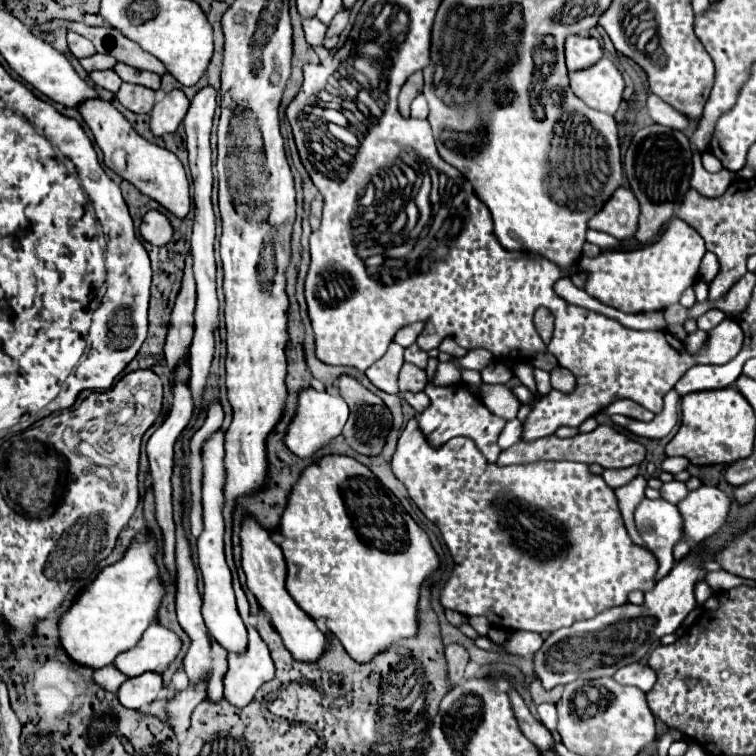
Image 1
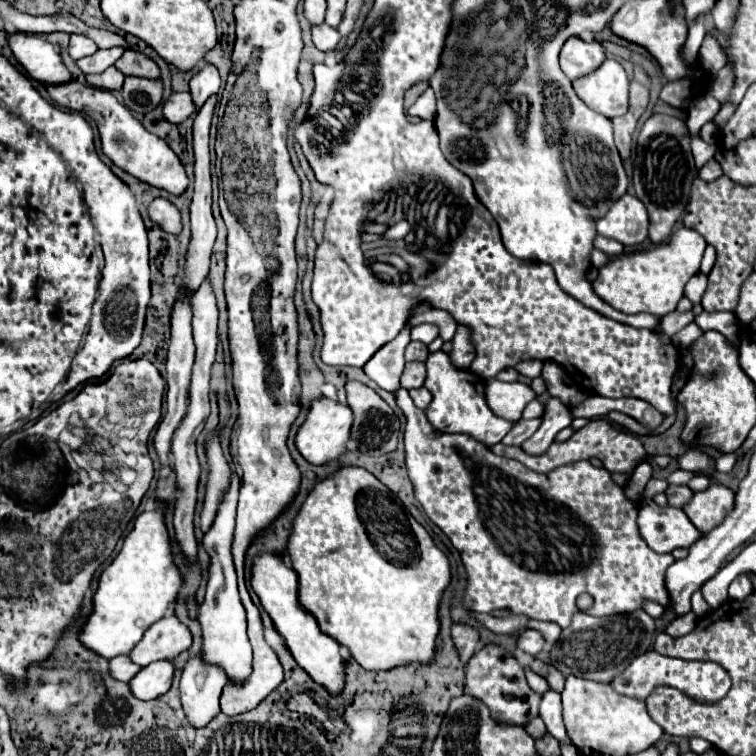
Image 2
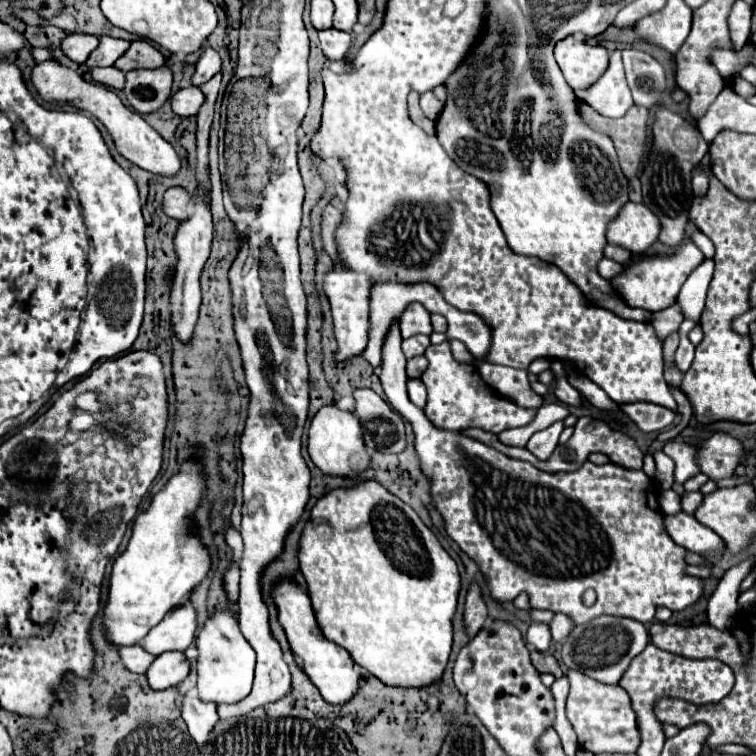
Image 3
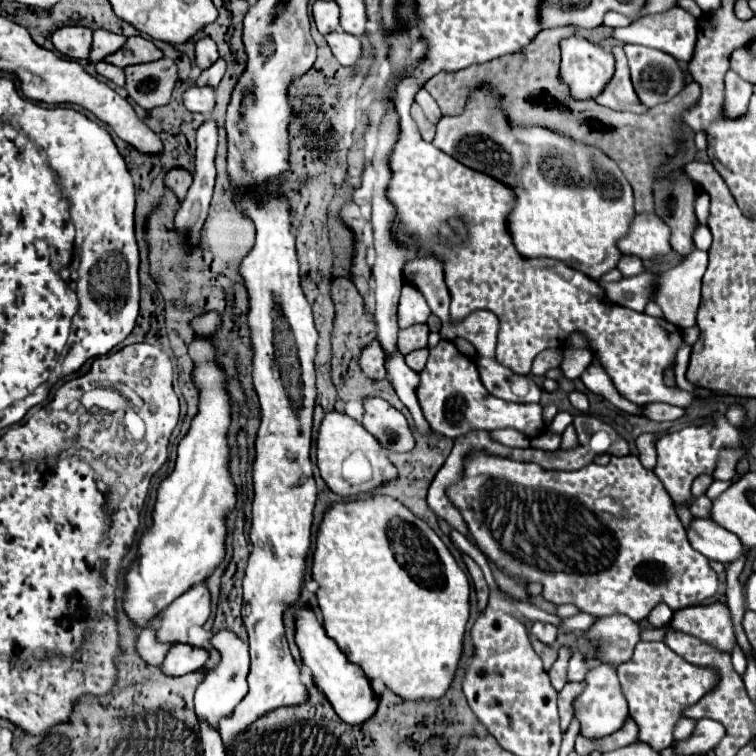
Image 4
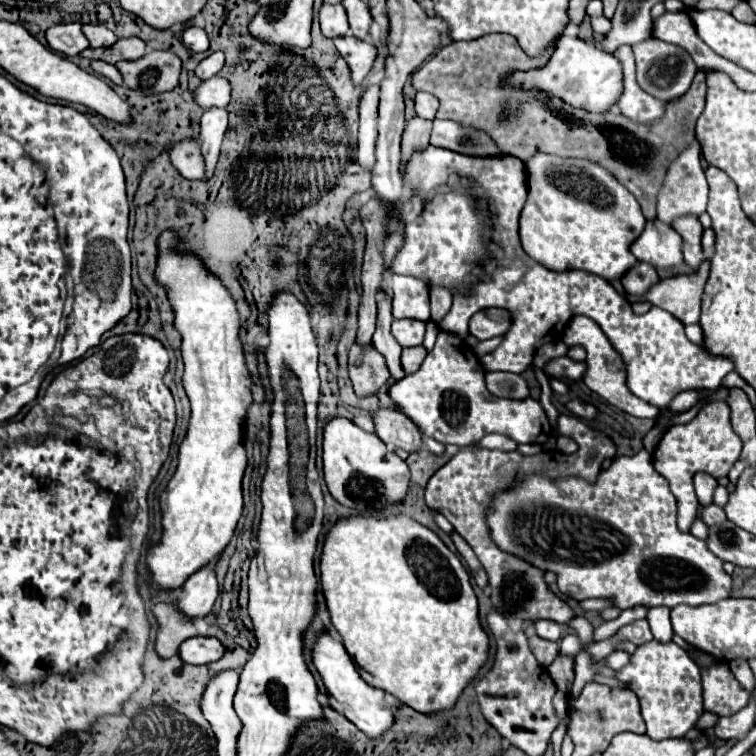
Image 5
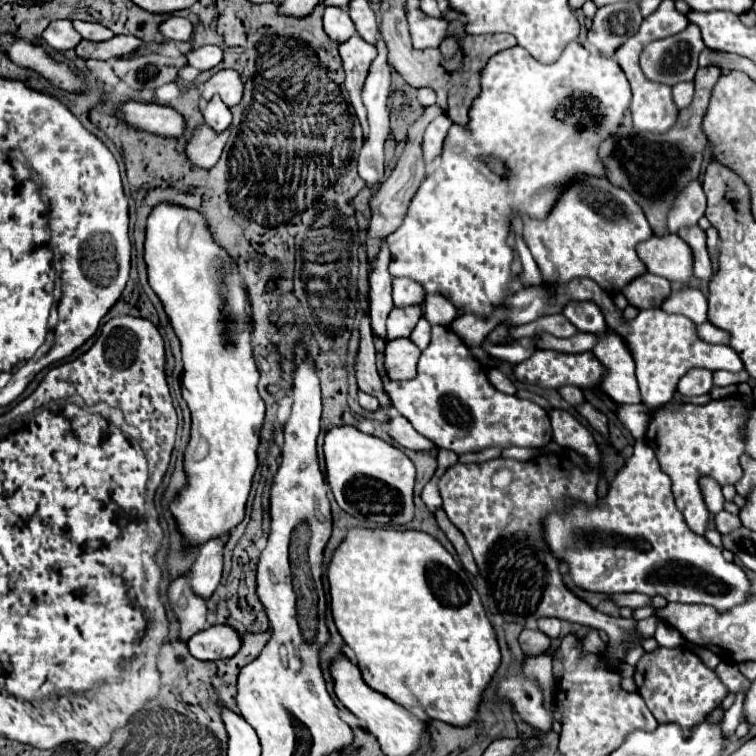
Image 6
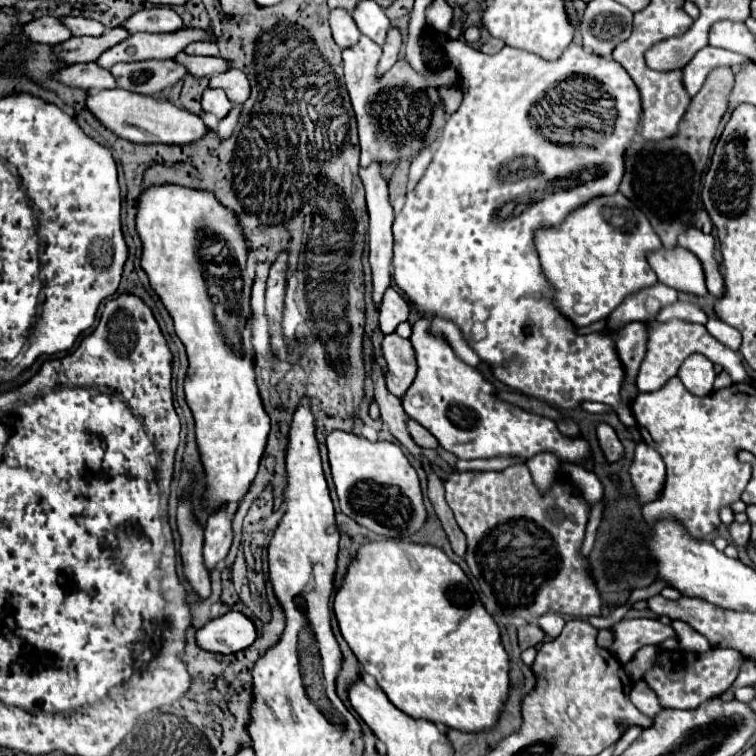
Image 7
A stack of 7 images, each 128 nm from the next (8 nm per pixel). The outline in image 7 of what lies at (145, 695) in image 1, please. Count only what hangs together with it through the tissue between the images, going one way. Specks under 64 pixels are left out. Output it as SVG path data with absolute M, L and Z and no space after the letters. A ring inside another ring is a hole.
M230 610L196 632L198 646L208 652L234 654L246 650L256 640L254 622L238 610Z

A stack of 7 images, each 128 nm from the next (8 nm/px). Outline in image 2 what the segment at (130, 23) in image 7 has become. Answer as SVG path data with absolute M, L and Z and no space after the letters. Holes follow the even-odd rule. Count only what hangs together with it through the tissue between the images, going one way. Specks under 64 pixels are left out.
M206 62L206 66L190 80L190 94L192 94L192 100L196 102L196 110L206 102L210 94L218 90L220 90L220 74L214 64Z

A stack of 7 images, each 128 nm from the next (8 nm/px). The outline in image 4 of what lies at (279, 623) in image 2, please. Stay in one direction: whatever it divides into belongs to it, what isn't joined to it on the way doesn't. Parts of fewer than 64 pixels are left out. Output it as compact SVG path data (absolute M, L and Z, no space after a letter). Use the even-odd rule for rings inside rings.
M300 610L296 614L296 644L300 648L302 654L302 662L312 670L316 686L324 692L324 696L328 698L328 702L334 706L336 714L346 722L346 724L364 724L366 720L370 720L376 714L378 708L378 698L368 682L368 678L364 676L362 668L348 662L346 656L340 652L338 644L328 638L326 630L322 628L322 624L316 620L314 610Z

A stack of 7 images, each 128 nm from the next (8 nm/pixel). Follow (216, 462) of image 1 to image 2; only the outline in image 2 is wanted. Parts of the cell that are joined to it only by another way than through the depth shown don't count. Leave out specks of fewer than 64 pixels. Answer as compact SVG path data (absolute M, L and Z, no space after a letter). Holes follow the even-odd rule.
M232 474L230 490L226 492L218 508L212 528L204 534L204 546L210 554L210 578L208 578L204 604L200 606L198 612L198 620L202 624L202 660L210 666L222 668L226 680L232 684L242 684L252 674L252 646L248 644L248 636L246 636L246 612L238 596L236 570L232 560L232 536L236 524L238 488L240 488L240 480L236 474Z

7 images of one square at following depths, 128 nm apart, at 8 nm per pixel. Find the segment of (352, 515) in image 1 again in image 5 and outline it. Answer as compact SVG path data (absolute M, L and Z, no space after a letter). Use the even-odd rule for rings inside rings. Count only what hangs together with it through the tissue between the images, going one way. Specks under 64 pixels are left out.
M352 516L352 518L338 520L324 540L322 560L320 560L320 582L322 582L326 604L328 604L328 610L332 616L332 624L342 634L344 646L346 646L348 654L352 656L354 664L358 666L358 672L364 678L364 682L370 684L372 688L380 688L380 690L396 696L402 704L406 704L422 714L432 714L432 712L452 708L452 704L456 704L460 692L464 692L464 688L478 676L480 668L488 660L490 640L488 640L486 630L480 624L478 598L472 590L468 572L464 570L458 556L454 552L450 552L446 548L446 544L432 530L428 530L426 526L418 524L416 520L412 520L408 516L388 516L388 518L380 518L380 520L376 520L374 516L368 516L368 518L366 516Z

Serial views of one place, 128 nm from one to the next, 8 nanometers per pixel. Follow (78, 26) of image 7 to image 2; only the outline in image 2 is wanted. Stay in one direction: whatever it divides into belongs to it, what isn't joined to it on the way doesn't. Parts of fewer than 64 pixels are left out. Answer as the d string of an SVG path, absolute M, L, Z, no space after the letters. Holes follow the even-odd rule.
M108 48L108 50L98 50L88 58L82 58L78 64L78 68L84 74L98 74L104 72L106 68L110 68L120 56L124 54L124 48Z

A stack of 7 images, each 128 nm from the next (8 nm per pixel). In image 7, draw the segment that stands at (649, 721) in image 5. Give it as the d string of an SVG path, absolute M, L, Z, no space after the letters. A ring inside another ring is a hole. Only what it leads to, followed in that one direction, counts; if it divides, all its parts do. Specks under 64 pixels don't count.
M712 648L704 654L694 654L686 650L676 650L676 652L660 652L660 658L656 666L646 672L644 680L648 686L658 694L660 704L664 708L696 708L698 704L706 702L712 696L720 696L738 676L740 668L744 662L750 658L744 658L744 654L736 652L734 648Z

